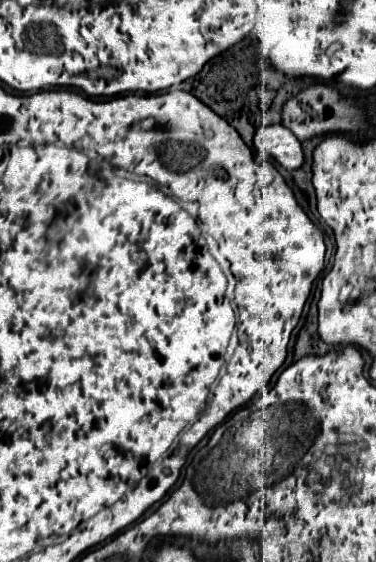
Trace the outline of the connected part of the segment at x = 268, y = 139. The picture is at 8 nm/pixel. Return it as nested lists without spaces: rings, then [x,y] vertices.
[[[281,124],[261,125],[253,137],[255,158],[277,160],[285,170],[297,170],[303,164],[301,142]]]

